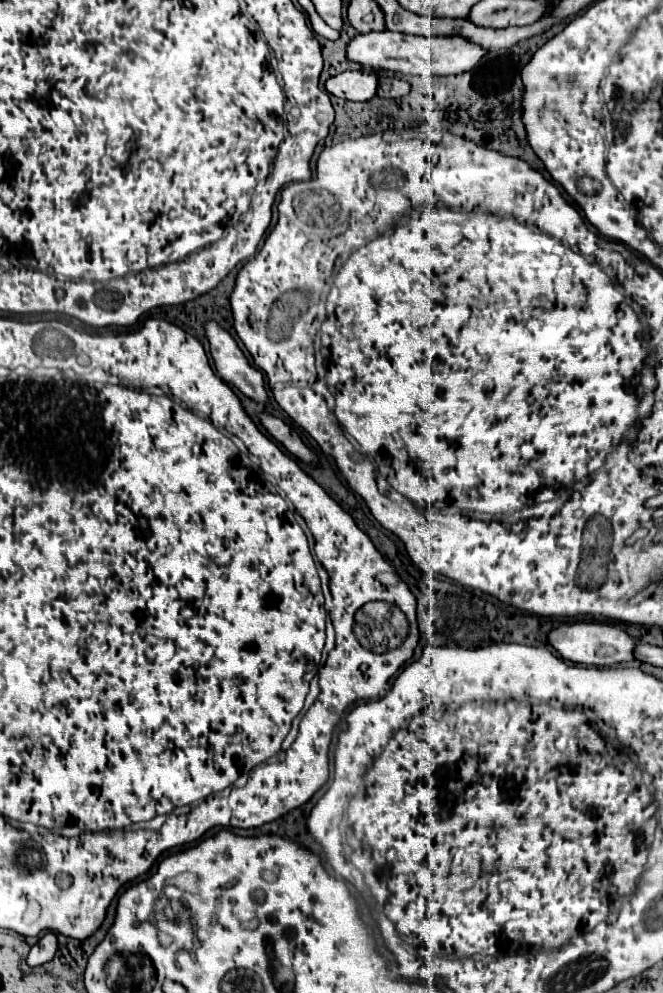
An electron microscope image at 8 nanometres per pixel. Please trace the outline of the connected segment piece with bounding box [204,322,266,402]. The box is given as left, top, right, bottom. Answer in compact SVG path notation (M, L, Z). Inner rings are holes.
M206 322L204 332L210 342L210 354L214 358L218 376L228 384L236 386L248 398L256 402L266 402L264 378L254 366L248 364L234 338L216 322Z

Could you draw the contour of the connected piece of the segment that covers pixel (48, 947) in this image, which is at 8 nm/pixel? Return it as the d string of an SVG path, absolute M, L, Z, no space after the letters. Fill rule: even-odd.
M48 932L48 934L44 934L44 936L32 946L32 950L30 950L28 958L26 958L26 964L28 964L30 968L42 966L42 964L46 964L46 962L50 962L50 960L54 958L56 950L58 950L56 936L54 936L52 932Z

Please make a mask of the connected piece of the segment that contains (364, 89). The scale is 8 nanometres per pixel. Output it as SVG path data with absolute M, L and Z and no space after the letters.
M370 70L342 72L342 74L328 78L324 84L328 94L332 94L336 98L344 98L344 100L354 100L354 102L374 98L376 86L378 86L378 78Z

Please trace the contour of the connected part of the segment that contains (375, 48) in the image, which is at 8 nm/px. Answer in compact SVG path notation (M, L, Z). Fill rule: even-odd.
M390 30L356 34L346 44L346 58L350 62L358 62L360 66L372 68L372 70L388 70L388 72L400 72L400 74L410 74L410 76L460 74L460 72L470 70L484 54L486 54L484 48L460 36L424 38L424 36L410 36L402 32L390 32Z

